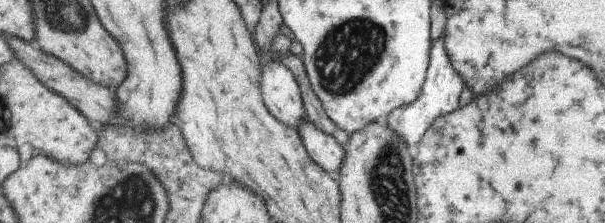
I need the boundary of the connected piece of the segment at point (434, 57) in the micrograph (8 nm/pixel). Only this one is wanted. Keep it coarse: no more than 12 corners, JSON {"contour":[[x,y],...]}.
{"contour":[[443,36],[431,47],[426,85],[416,103],[388,117],[416,151],[438,117],[452,113],[462,78]]}

